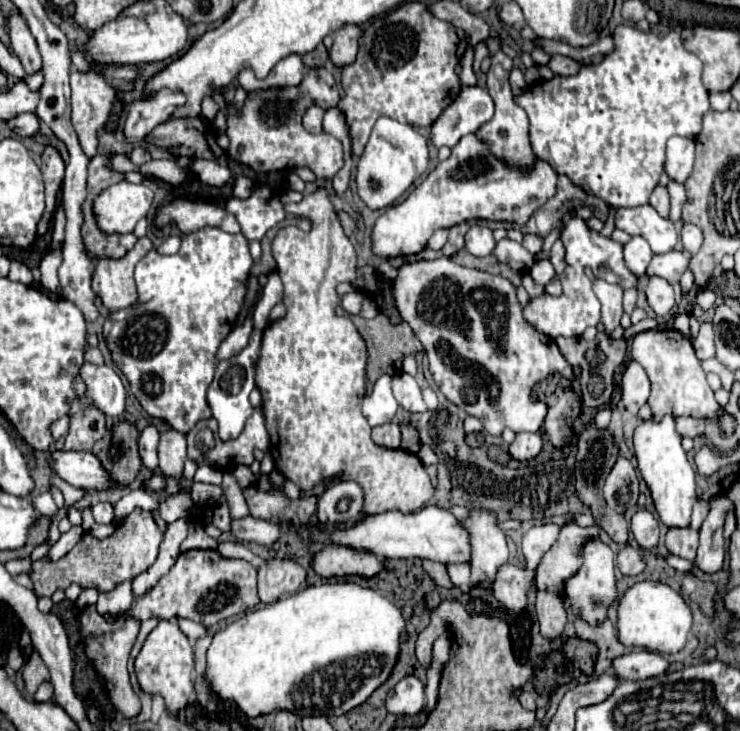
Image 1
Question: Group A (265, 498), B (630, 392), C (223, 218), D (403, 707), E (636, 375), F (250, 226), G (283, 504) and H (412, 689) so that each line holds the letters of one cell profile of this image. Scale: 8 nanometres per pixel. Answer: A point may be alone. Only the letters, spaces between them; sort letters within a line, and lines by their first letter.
A G
B E
C
D H
F

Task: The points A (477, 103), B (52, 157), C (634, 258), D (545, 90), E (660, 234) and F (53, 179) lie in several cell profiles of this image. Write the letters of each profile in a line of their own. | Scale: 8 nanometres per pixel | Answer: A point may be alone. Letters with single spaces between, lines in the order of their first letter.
A
B F
C
D
E

